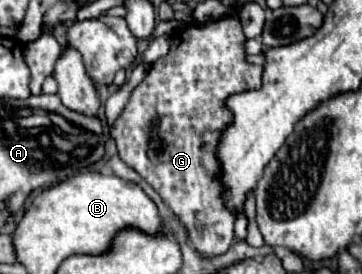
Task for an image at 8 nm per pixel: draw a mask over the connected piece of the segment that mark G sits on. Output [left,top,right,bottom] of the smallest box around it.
[111,16,263,258]

